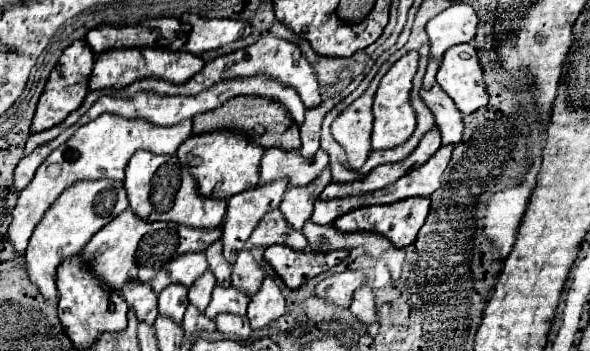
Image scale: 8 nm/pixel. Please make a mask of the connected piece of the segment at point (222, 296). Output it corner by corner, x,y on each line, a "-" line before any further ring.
216,286
214,288
214,292
212,292
212,302
210,302
210,306
206,308
206,312
204,312
204,316
206,318
210,318
210,320
214,320
218,314
222,314
222,312
226,312
226,314
236,314
236,316
246,316
246,306
248,306
248,302
250,302
250,298
244,294
244,292
240,292
240,290
236,290
236,288
220,288
220,286

